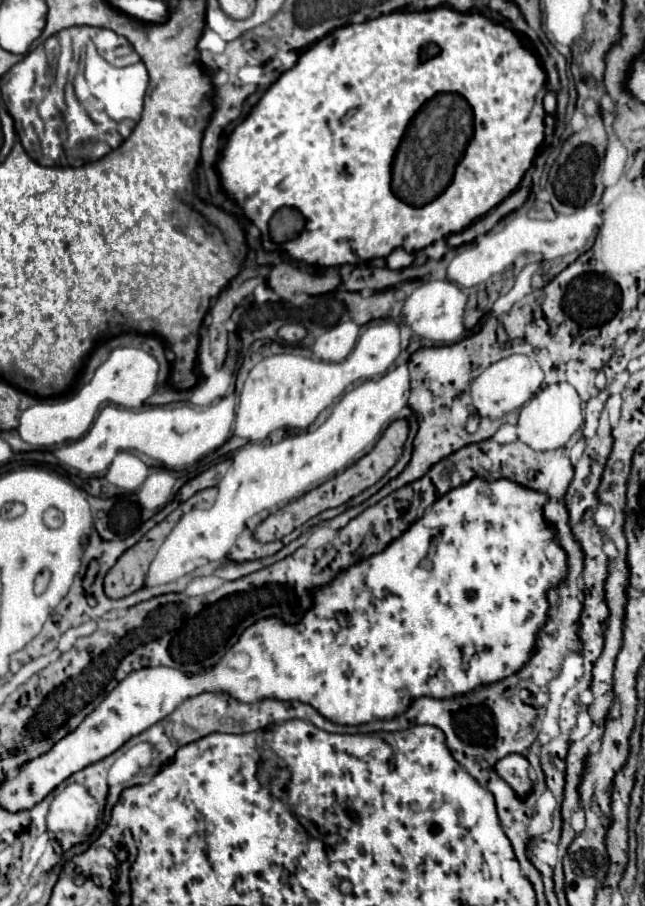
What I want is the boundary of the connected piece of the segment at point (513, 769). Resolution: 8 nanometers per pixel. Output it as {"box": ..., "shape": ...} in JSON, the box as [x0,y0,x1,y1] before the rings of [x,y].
{"box":[494,755,532,797],"shape":[[[506,755],[500,761],[496,761],[494,771],[510,785],[514,787],[514,791],[518,791],[518,795],[526,797],[526,791],[530,791],[532,781],[528,777],[528,763],[526,759],[522,759],[520,755]]]}

